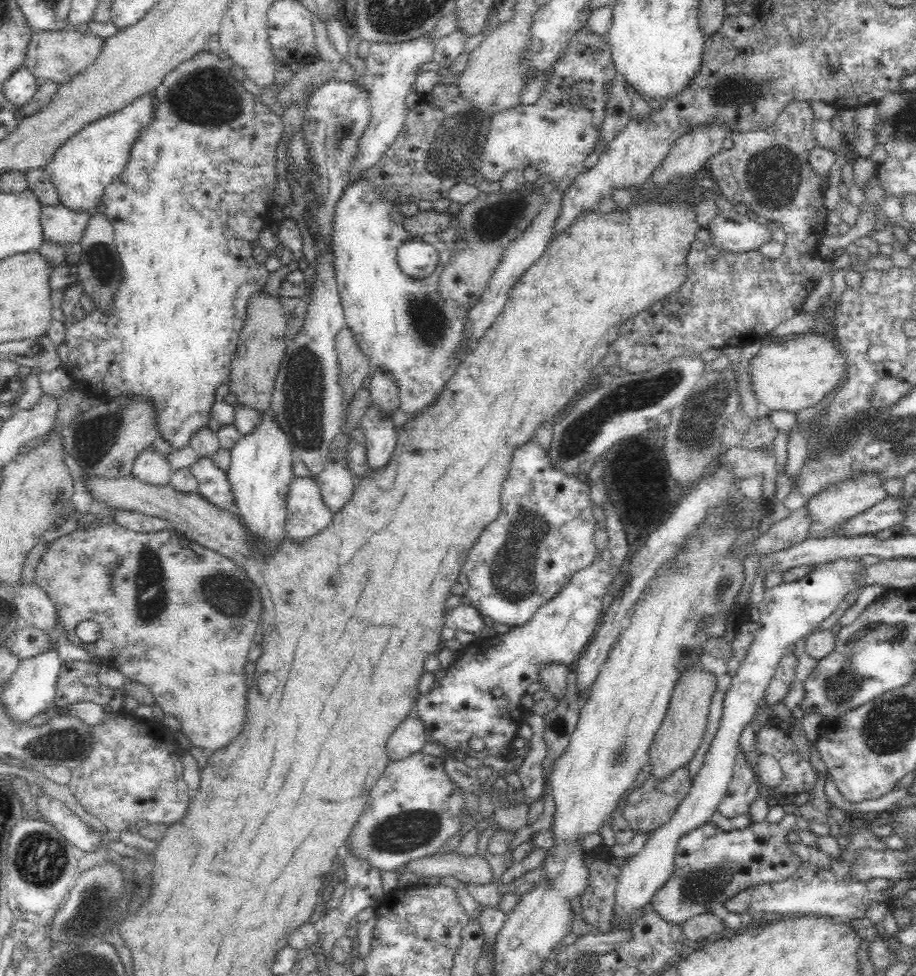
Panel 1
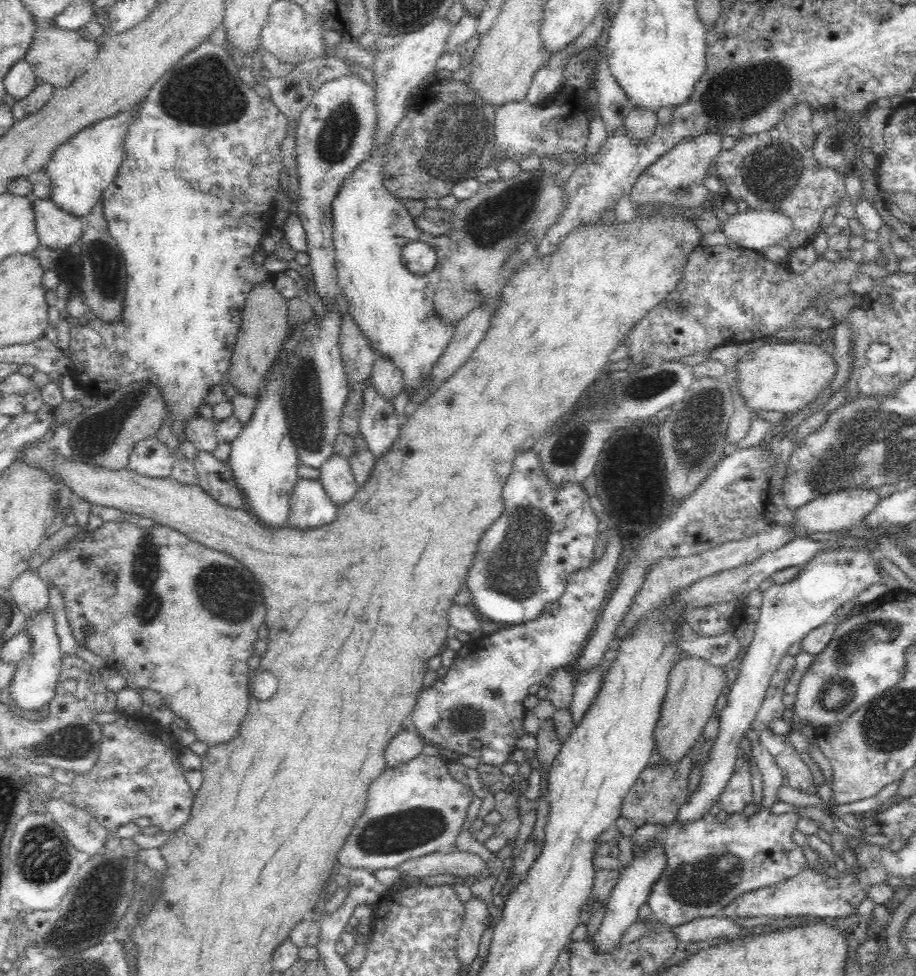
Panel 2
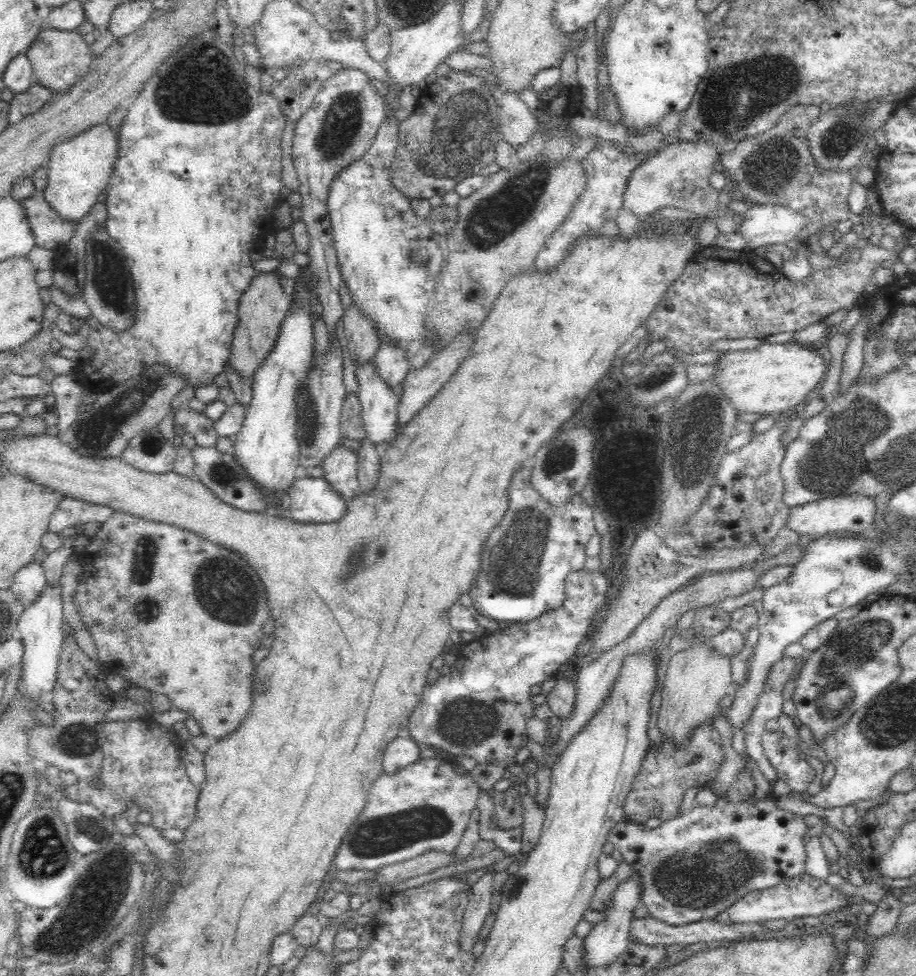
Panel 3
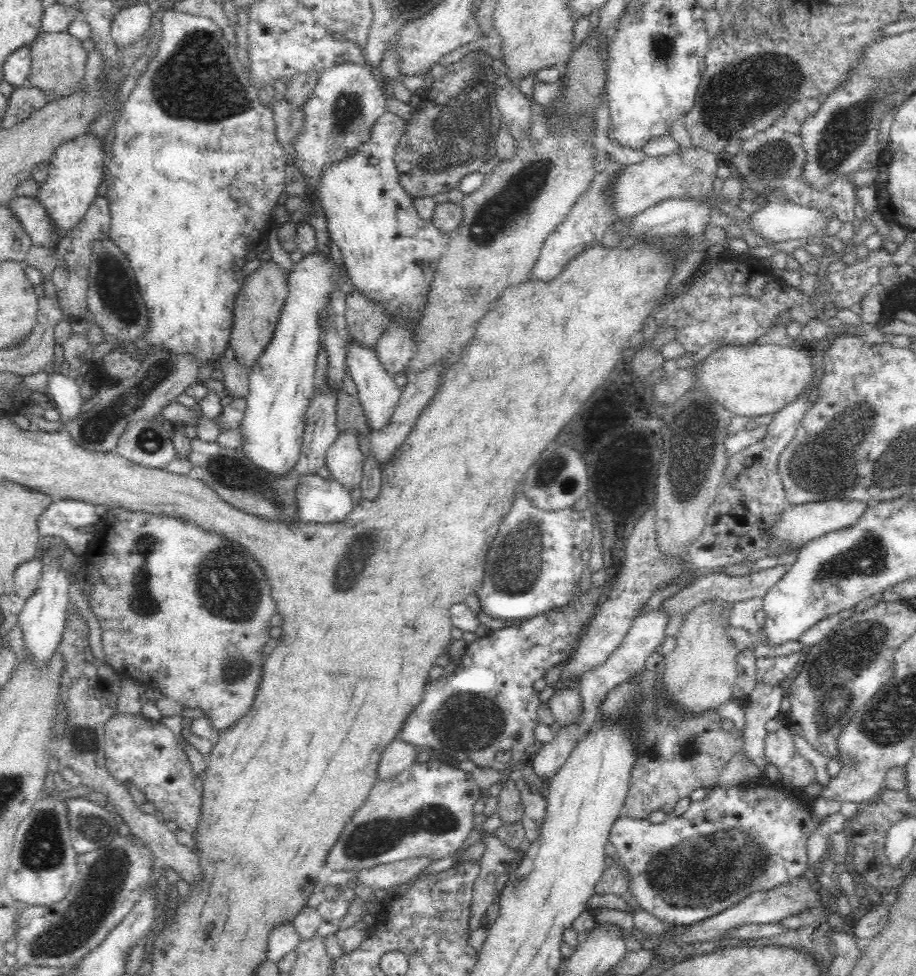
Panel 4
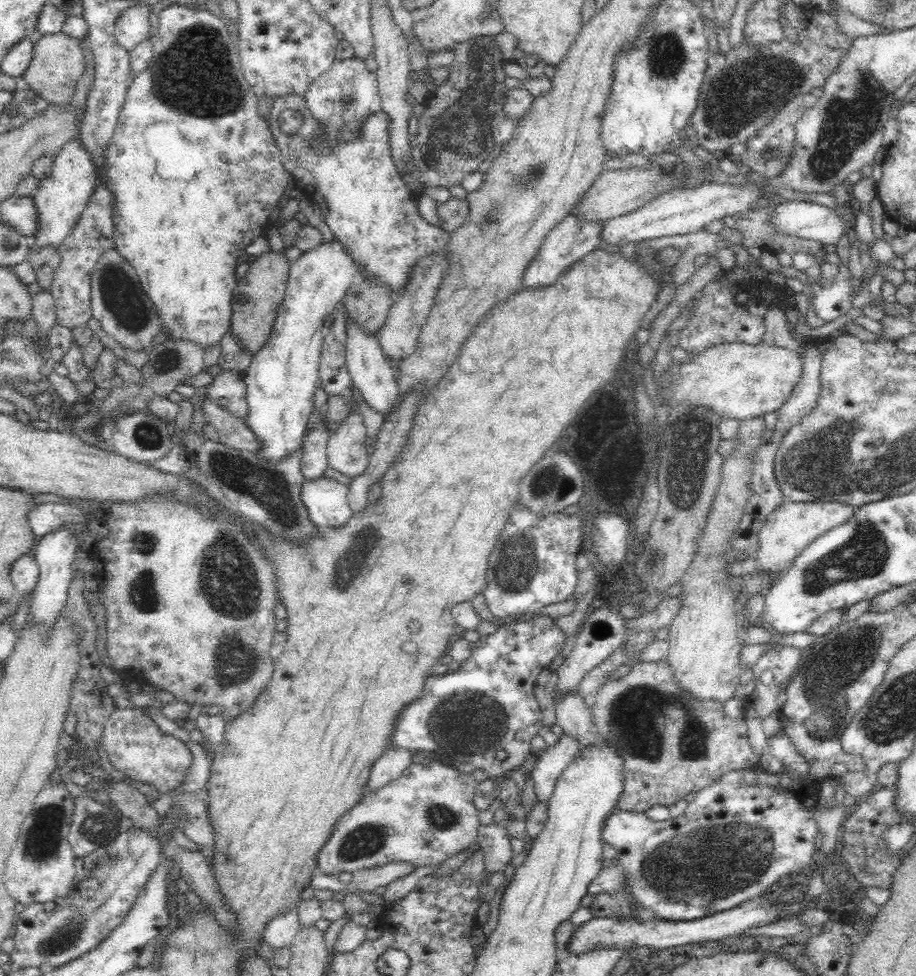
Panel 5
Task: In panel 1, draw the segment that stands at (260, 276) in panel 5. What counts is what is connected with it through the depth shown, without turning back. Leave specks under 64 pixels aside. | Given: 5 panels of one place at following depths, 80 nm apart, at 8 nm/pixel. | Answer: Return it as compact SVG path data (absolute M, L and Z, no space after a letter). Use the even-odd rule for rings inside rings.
M263 289L250 296L227 382L231 392L236 395L237 402L251 406L259 413L271 408L277 372L287 348L286 329L287 318L278 295L273 296Z

